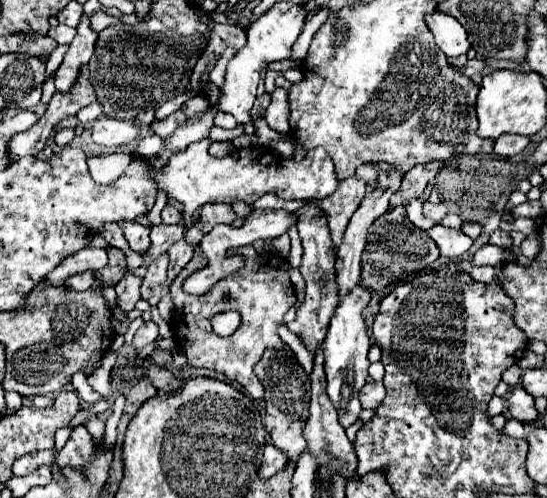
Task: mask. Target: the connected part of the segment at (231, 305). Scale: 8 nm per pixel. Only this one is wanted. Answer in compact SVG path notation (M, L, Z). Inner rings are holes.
M212 203L212 205L202 207L198 223L186 231L184 237L188 241L196 243L196 249L194 249L194 257L190 259L190 263L182 269L182 273L178 273L178 277L170 285L170 295L172 295L174 307L176 307L174 311L178 313L176 321L180 321L180 325L182 325L182 331L174 331L174 337L176 337L182 353L188 357L190 365L200 367L200 369L220 371L230 381L240 383L252 399L260 399L264 395L264 387L262 387L260 379L254 375L256 363L262 359L266 349L290 353L290 347L278 335L278 327L282 325L284 313L296 303L296 291L288 279L290 275L286 271L286 263L278 257L274 257L274 263L264 263L266 259L262 255L258 255L250 245L238 247L236 251L230 251L230 255L240 253L246 257L246 265L238 273L234 273L226 279L220 279L202 297L190 297L182 291L184 277L188 277L190 273L194 273L196 269L200 269L208 263L208 259L204 257L204 253L198 247L202 235L208 233L214 225L228 223L234 219L238 219L238 215L232 211L232 205ZM286 281L288 281L288 285L286 285ZM218 311L238 311L241 315L241 323L233 335L220 337L212 331L212 317Z

